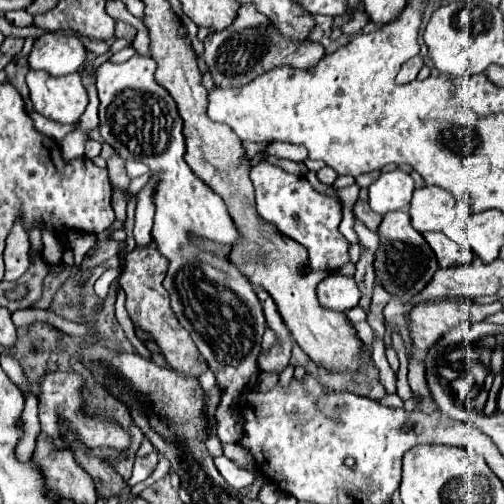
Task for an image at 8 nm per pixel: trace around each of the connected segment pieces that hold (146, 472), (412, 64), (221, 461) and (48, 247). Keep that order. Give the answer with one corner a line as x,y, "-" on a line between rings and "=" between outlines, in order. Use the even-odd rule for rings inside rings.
153,451
146,457
137,457
133,466
132,476
128,480
130,487
144,481
156,468
158,462
157,453
=
420,56
410,58
408,62
404,62
402,70
398,72
396,82
398,82
398,84
408,84
408,82
412,82
412,80
416,78
416,74
420,72
420,68
422,68
422,66
424,66
424,62
422,62
422,58
420,58
=
224,456
216,458
214,464
216,464
216,468
220,470
220,474
226,478
226,482
228,482
232,488
236,488
236,490
250,486
250,482
254,482
256,476
258,476
258,474
252,472
252,470
244,470
244,468
236,466
232,460
228,460
228,458
224,458
=
46,229
42,230
42,242
44,245
42,255
50,265
56,265
60,262
63,255
63,246
57,236

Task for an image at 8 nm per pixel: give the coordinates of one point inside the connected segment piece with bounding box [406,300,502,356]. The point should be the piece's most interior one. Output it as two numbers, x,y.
426,323

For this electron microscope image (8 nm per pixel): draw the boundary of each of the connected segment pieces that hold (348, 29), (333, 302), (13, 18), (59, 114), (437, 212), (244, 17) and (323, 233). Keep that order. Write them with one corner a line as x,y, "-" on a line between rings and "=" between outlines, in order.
358,10
358,12
352,16
352,20
342,26
342,34
356,34
356,32
360,32
366,24
368,24
366,12
364,12
364,10
=
330,274
318,284
318,300
324,308
348,312
350,308
358,306
360,290
352,278
=
16,10
16,12
6,12
4,14
6,20
10,20
16,26
30,26
32,24
32,16
26,10
=
30,70
26,74
26,84
34,110
54,122
76,124
88,106
80,72
54,78
46,72
=
424,186
414,190
414,198
410,202
408,214
414,226
414,214
418,212
418,232
426,230
442,230
456,218
456,204
454,198
438,188
438,186
=
242,6
232,26
228,26
218,34
210,34
204,42
204,50
206,50
204,60
206,60
208,72
212,74
214,84
220,88
244,86
252,78
276,66
294,66
298,70
308,70
316,66
324,56
324,48
320,44
314,44
308,40
304,44
294,44
282,38
270,26
270,22
262,14
258,14
258,10
254,10
254,6
=
262,161
256,166
252,166
249,177
254,186
254,194
256,194
256,210
264,220
272,222
282,234
290,236
292,240
300,242
302,246
308,248
310,254
310,268
312,270
338,270
342,268
350,256
348,256
348,240
338,232
338,224
342,220
342,206
338,200
318,194
310,182
304,176
294,176
284,172
280,166
274,166
268,161

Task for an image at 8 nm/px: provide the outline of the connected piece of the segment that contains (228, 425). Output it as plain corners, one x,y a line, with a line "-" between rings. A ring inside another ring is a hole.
134,56
124,64
104,62
98,66
100,134
124,160
132,160
134,154
150,168
150,176
158,178
152,196
156,208
152,240
158,252
170,262
164,288
170,294
174,314
190,332
200,354
210,362
210,370
222,390
222,400
215,412
217,437
223,443
236,443
244,428
244,420
236,412
238,396
240,390
256,384
256,358
266,320
248,278
232,262
194,250
188,242
188,234
198,234
222,244
234,244
238,232
230,222
222,198
198,180
186,164
182,118
170,94
156,84
154,70
156,62
150,56

